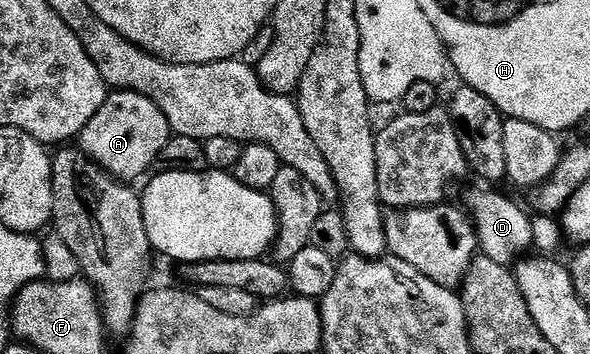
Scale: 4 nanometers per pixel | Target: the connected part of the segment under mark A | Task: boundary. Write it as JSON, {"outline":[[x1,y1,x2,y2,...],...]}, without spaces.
{"outline":[[117,90,109,93,94,120,86,124,80,133,78,146,87,158,97,162,107,174,125,184,132,184,135,178,143,179,149,173,147,170,157,165,162,148,166,148,173,136,170,124,158,104,138,92]]}

